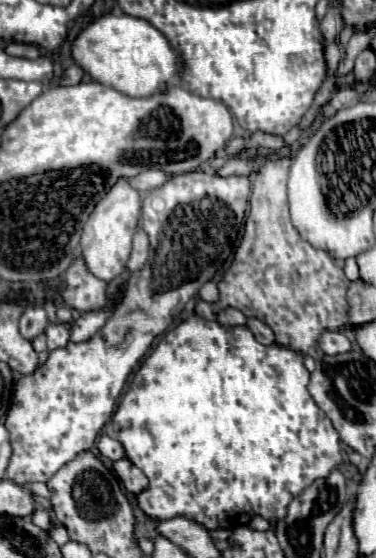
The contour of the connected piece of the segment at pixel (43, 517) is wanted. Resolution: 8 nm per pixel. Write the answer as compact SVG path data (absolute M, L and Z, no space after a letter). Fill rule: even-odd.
M36 510L34 514L32 514L32 522L38 526L38 528L42 528L42 530L52 530L52 520L50 520L50 514L48 512L44 512L44 510Z

